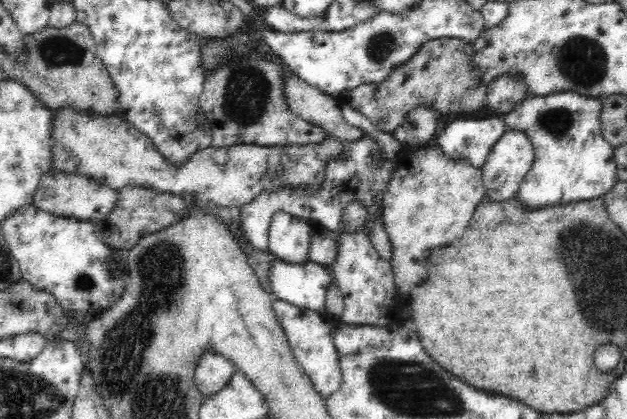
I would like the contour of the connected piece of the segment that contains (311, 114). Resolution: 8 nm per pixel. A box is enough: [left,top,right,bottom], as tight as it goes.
[283,75,364,142]

